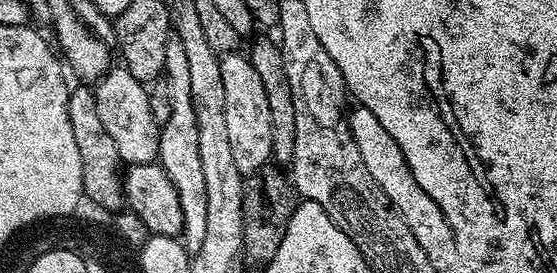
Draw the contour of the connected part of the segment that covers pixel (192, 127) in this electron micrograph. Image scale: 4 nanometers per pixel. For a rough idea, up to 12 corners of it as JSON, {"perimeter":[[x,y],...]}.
{"perimeter":[[192,107],[160,129],[158,162],[178,189],[182,242],[206,238],[206,180]]}

